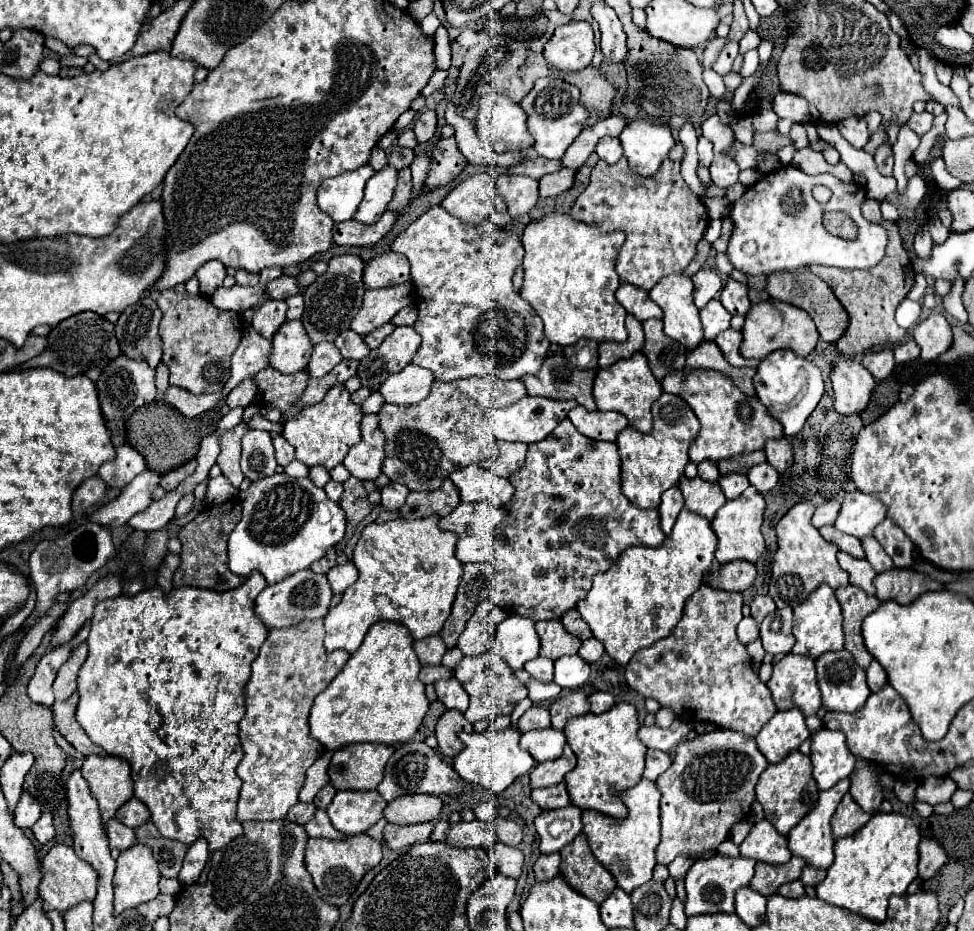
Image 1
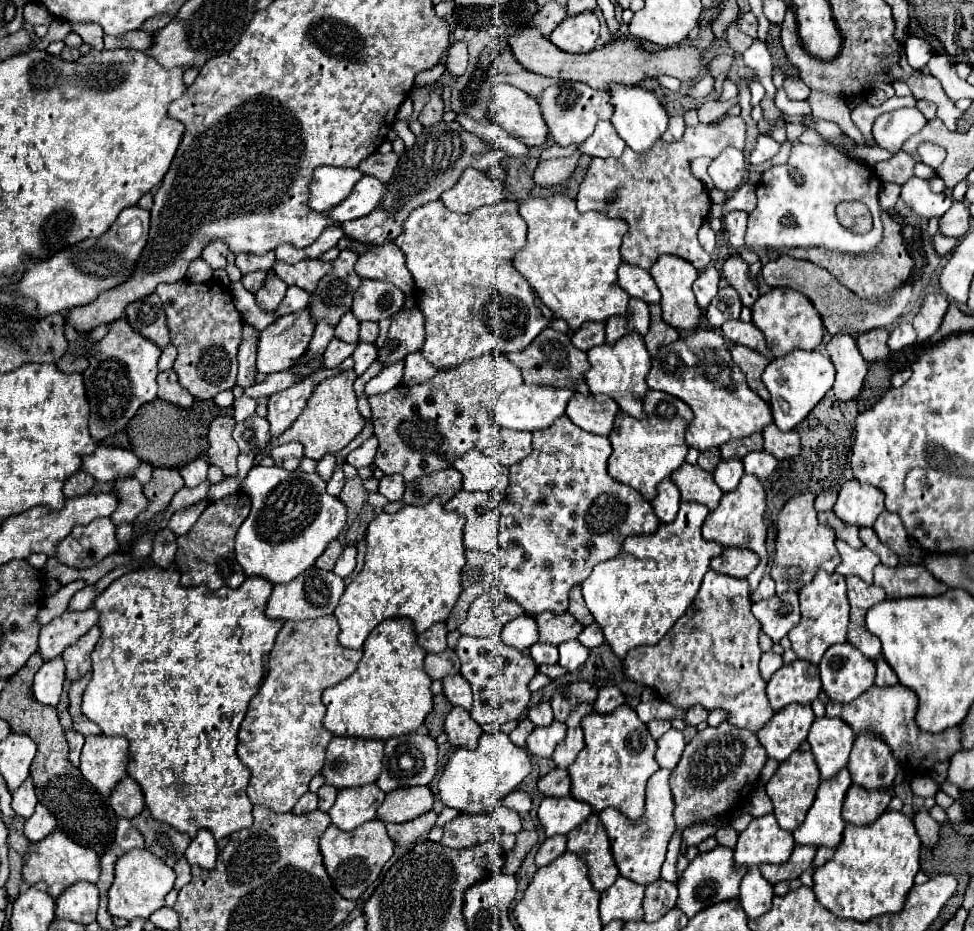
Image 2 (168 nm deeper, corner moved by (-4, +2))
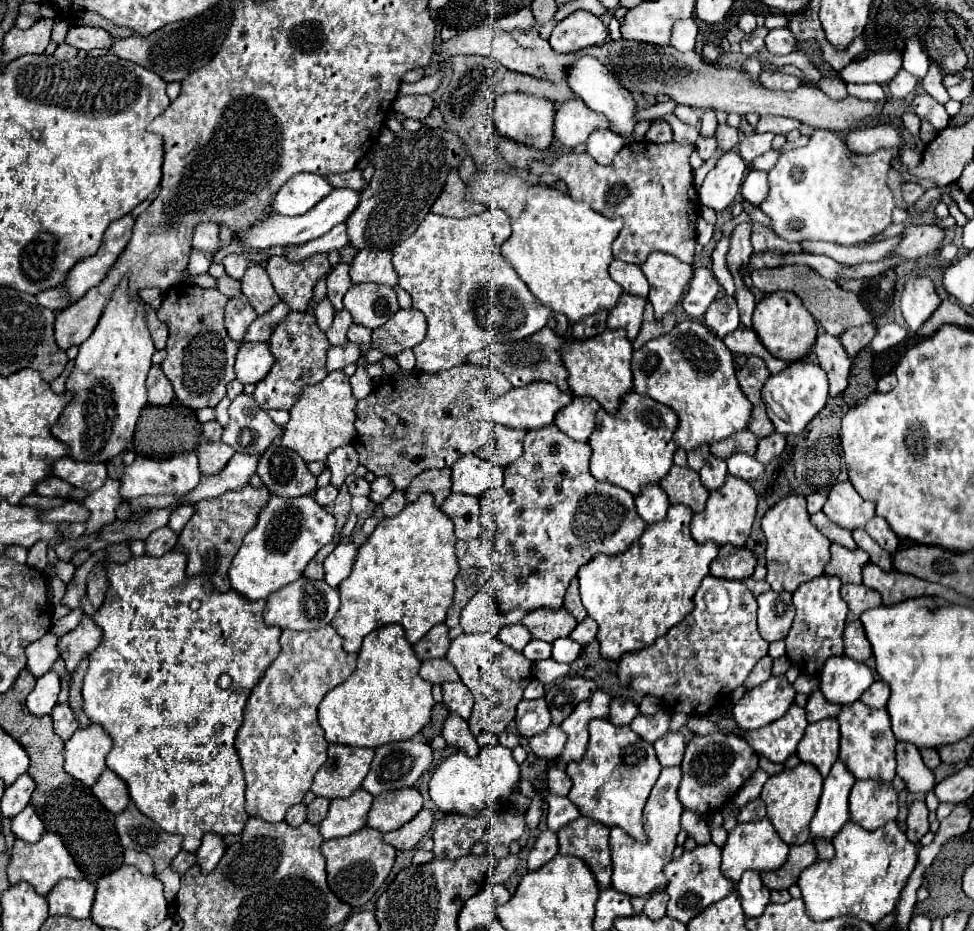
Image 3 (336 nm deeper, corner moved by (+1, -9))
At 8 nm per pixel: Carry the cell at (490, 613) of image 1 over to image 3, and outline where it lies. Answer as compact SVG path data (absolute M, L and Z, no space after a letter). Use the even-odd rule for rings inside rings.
M484 586L464 606L460 614L460 626L464 632L490 632L490 636L496 638L504 626L520 624L524 614L526 612L520 608L502 612L492 586Z

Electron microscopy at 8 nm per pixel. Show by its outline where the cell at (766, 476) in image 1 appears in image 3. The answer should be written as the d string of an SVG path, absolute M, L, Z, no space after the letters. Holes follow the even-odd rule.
M734 454L728 458L728 474L742 480L756 480L764 474L764 464L760 464L754 456Z

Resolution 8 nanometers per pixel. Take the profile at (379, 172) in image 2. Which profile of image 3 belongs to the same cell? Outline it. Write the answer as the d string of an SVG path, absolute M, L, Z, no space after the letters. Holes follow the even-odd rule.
M354 168L352 172L328 176L328 182L330 182L334 188L352 188L352 190L356 190L356 192L362 192L362 188L366 188L366 180L364 180L360 168Z

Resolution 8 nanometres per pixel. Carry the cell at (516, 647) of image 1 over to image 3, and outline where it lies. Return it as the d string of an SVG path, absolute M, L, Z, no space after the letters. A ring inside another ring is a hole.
M512 624L512 626L504 626L500 630L500 640L504 644L508 644L512 650L522 652L524 644L528 644L528 640L532 640L528 628L524 628L522 624Z

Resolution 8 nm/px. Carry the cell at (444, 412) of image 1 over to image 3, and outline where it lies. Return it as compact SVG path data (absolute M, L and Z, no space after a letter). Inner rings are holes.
M460 364L436 374L414 372L410 378L384 382L382 388L374 390L364 400L358 400L356 406L358 440L354 442L354 448L360 454L360 464L366 466L366 470L374 476L390 478L398 490L406 490L420 472L430 468L450 468L460 456L478 452L488 444L492 434L492 400L510 388L512 384L504 378L504 374L486 366L472 364Z

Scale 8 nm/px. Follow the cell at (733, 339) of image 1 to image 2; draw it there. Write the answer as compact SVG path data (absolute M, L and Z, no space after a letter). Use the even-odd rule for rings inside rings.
M727 321L721 327L721 333L731 341L731 343L739 343L739 345L747 345L751 349L757 349L759 353L769 355L769 359L773 359L771 351L767 349L765 337L763 333L753 325L753 323L743 323L743 321Z

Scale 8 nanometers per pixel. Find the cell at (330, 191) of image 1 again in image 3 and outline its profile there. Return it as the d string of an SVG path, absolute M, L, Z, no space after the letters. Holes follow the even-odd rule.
M300 174L280 188L272 210L284 216L300 216L316 206L330 192L332 184L328 184L328 178L320 174Z

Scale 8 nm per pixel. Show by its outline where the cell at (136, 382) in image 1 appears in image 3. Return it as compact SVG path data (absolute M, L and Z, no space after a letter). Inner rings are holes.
M126 280L114 290L100 324L92 336L80 346L74 370L66 380L66 388L74 392L74 400L52 426L54 438L70 448L70 456L80 462L106 462L120 454L132 440L140 410L146 400L146 374L156 352L146 330L144 308L140 298L130 298Z

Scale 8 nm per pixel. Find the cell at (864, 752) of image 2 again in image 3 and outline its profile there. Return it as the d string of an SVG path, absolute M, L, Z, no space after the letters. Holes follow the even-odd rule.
M860 700L844 706L840 712L840 760L848 766L858 780L884 780L890 782L896 776L896 738L890 728L890 716L886 710L872 710Z

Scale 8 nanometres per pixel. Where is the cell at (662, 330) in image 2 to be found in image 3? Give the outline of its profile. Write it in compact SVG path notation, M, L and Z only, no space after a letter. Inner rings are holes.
M646 302L646 308L644 308L644 322L642 322L642 328L640 328L640 334L636 336L636 340L632 342L634 344L634 350L640 350L640 344L646 344L648 340L654 340L654 338L660 338L664 334L668 334L676 324L676 316L674 314L668 314L664 316L660 322L654 318L654 312L652 312L652 304Z

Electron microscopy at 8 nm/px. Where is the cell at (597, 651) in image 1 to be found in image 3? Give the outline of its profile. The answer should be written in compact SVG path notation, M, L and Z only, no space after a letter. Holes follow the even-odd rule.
M586 618L584 622L580 622L580 624L574 628L574 632L570 634L570 638L576 640L578 644L582 644L582 646L588 646L590 642L596 640L596 632L598 632L596 622L594 622L592 618Z

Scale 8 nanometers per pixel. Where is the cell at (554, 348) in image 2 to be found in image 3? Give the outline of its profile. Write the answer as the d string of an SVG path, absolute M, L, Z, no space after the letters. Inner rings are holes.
M542 328L540 332L520 340L520 342L510 342L510 344L490 344L484 350L472 352L466 362L476 364L476 366L490 366L502 372L512 386L526 386L532 382L552 382L556 384L562 392L570 392L568 386L568 372L562 362L562 348L566 346L566 340L556 336L550 328Z

